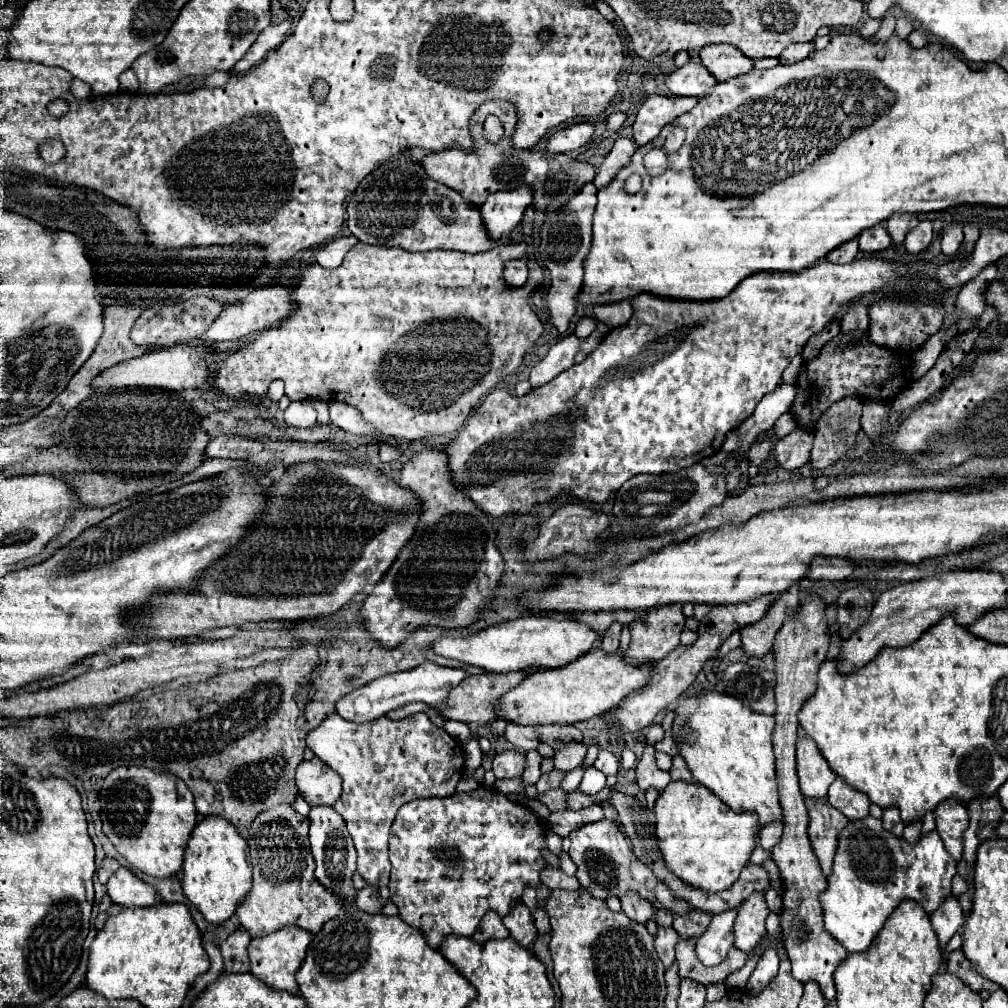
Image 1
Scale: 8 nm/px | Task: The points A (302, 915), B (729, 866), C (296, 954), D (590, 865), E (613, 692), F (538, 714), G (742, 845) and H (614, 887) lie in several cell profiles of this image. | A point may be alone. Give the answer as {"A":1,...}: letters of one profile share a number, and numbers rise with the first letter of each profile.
{"A":1,"B":2,"C":3,"D":4,"E":5,"F":5,"G":2,"H":4}

